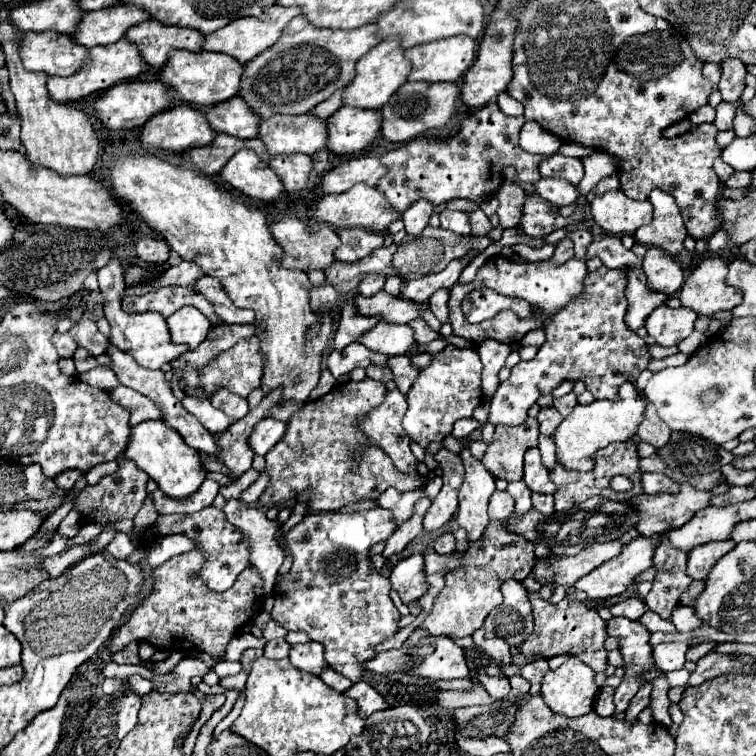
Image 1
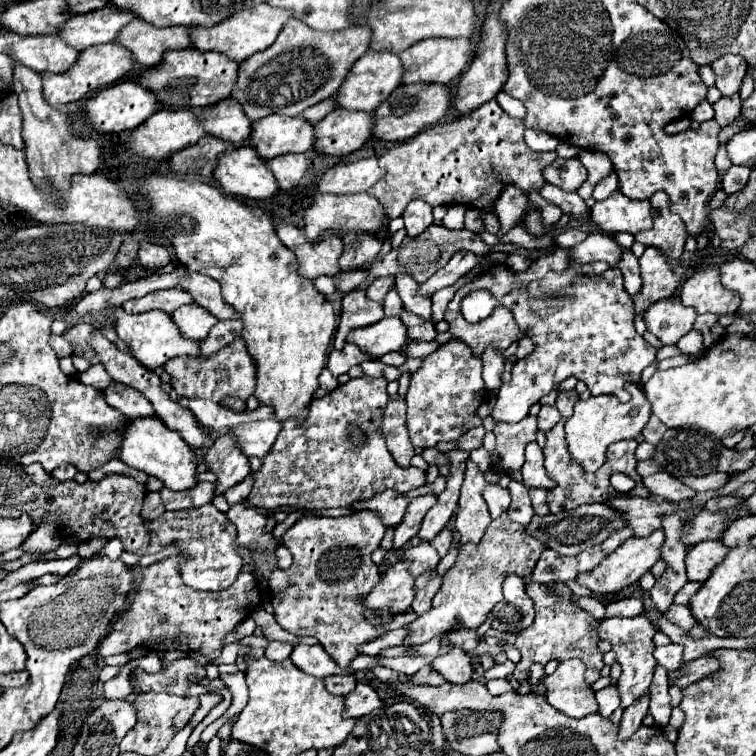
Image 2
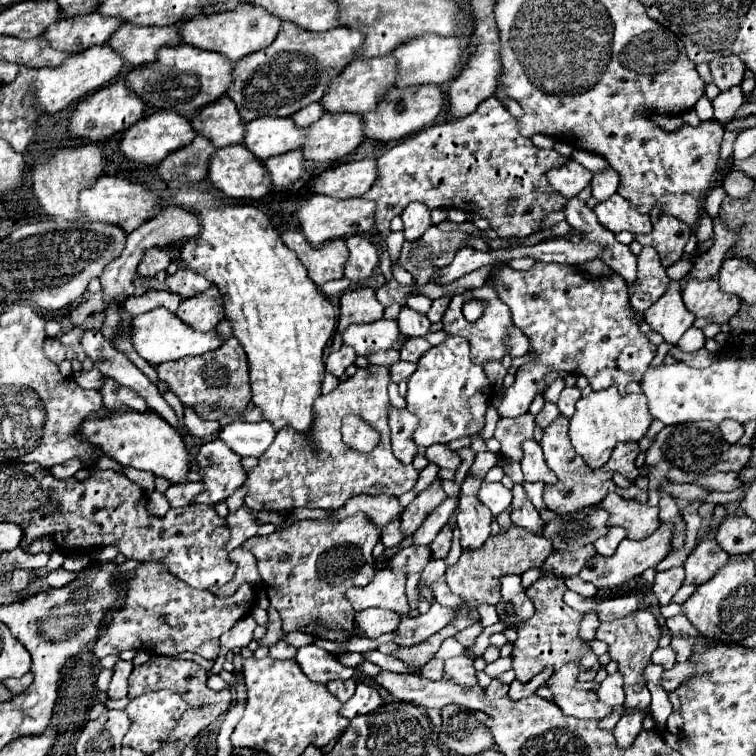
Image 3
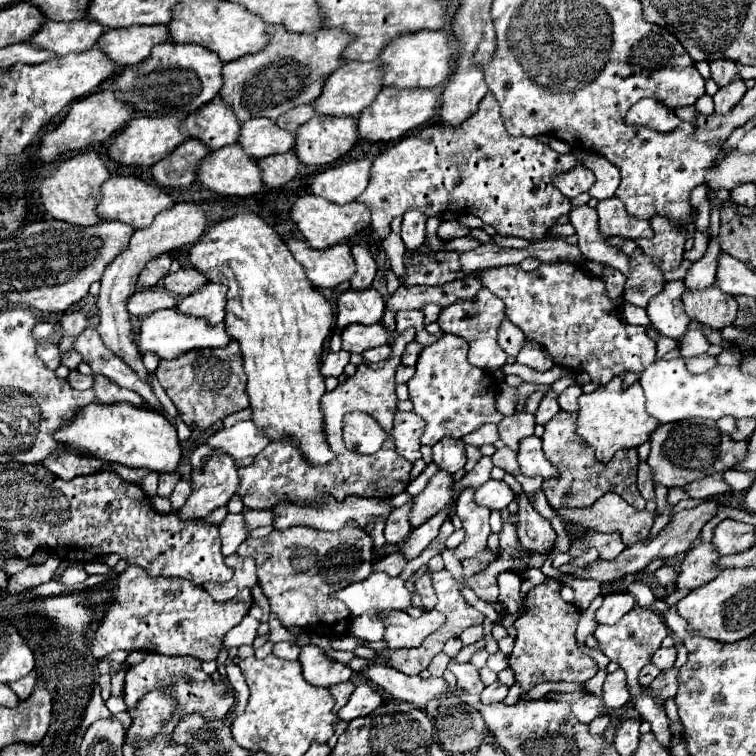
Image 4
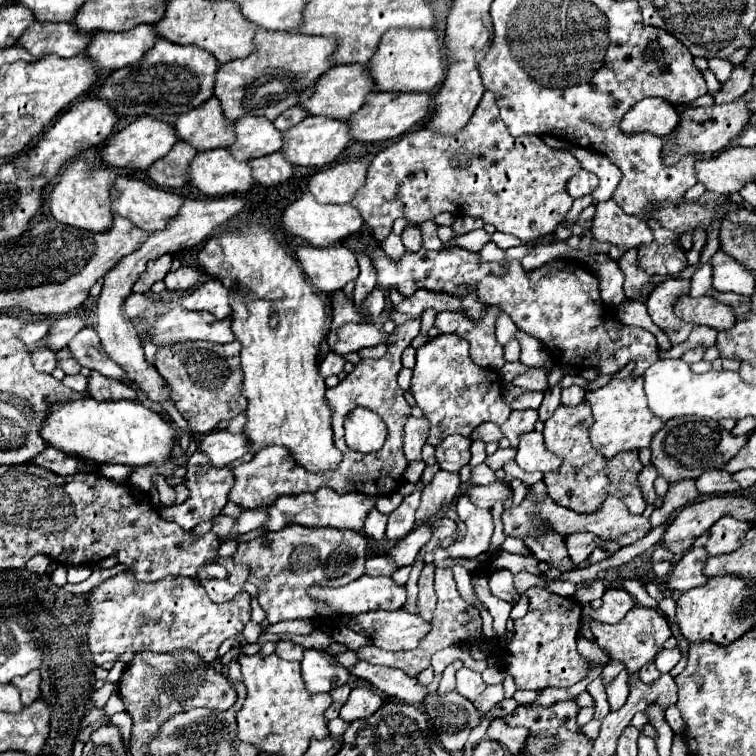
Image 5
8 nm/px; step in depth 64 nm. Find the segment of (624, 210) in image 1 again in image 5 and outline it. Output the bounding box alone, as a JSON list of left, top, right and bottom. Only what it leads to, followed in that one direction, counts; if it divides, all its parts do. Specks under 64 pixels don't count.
[592,200,652,250]

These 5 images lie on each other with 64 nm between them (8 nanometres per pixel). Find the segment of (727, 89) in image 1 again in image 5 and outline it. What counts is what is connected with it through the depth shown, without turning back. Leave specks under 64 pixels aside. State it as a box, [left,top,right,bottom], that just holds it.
[708,58,734,84]

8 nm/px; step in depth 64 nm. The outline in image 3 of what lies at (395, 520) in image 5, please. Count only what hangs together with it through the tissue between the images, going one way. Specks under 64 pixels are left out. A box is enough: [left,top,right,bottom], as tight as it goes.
[382,522,400,548]

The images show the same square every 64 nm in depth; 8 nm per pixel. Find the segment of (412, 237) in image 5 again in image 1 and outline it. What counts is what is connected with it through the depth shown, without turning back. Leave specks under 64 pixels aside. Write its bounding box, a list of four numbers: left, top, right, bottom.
[402,198,434,236]

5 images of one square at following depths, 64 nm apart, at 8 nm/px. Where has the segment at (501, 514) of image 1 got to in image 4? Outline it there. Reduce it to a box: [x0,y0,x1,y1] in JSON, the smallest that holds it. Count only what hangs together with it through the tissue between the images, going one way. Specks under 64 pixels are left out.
[476,480,514,510]

